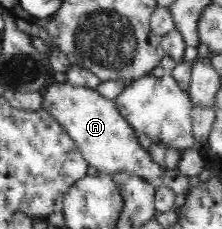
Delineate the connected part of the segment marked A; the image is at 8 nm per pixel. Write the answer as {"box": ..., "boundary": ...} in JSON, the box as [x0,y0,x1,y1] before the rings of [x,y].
{"box":[42,80,190,195],"boundary":[[[51,80],[43,91],[42,109],[45,109],[65,129],[74,140],[88,165],[96,167],[99,173],[112,175],[116,172],[128,172],[138,175],[155,188],[166,186],[174,193],[188,195],[190,181],[178,168],[166,169],[158,165],[140,142],[133,127],[122,117],[114,100],[103,97],[98,90],[73,86],[66,82]]]}

